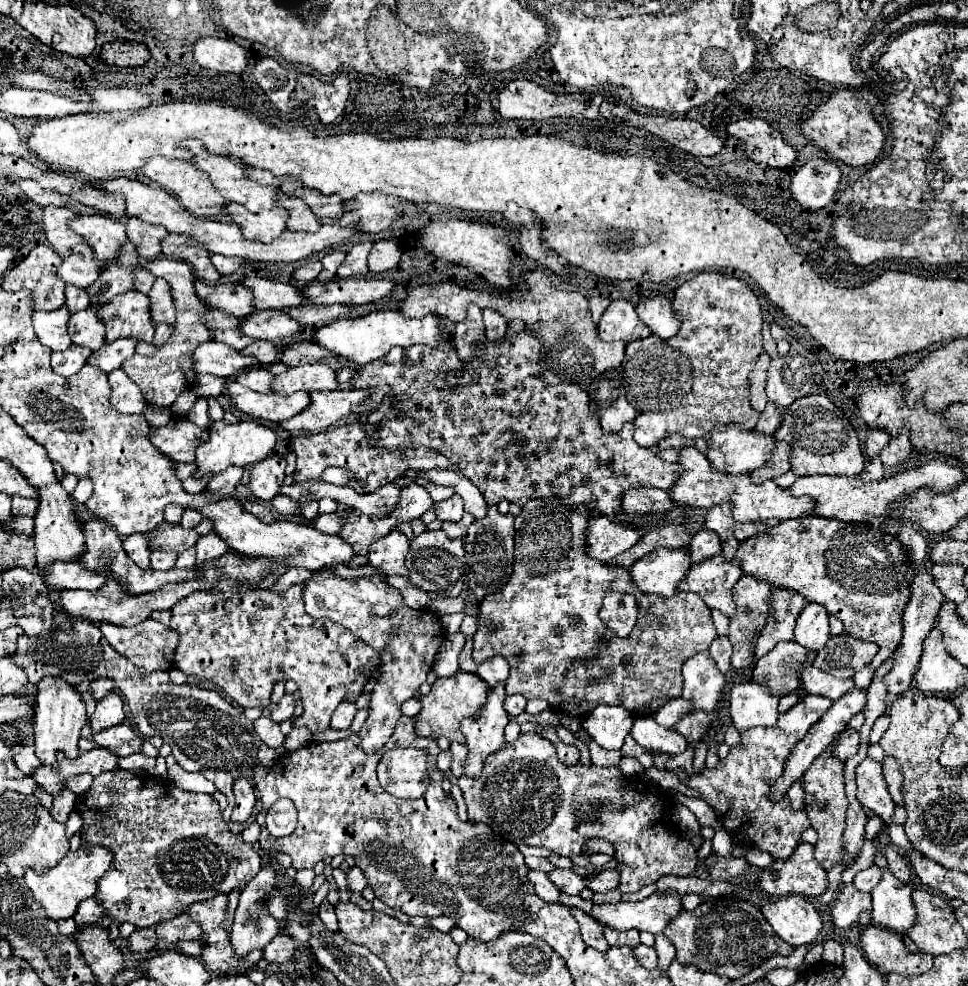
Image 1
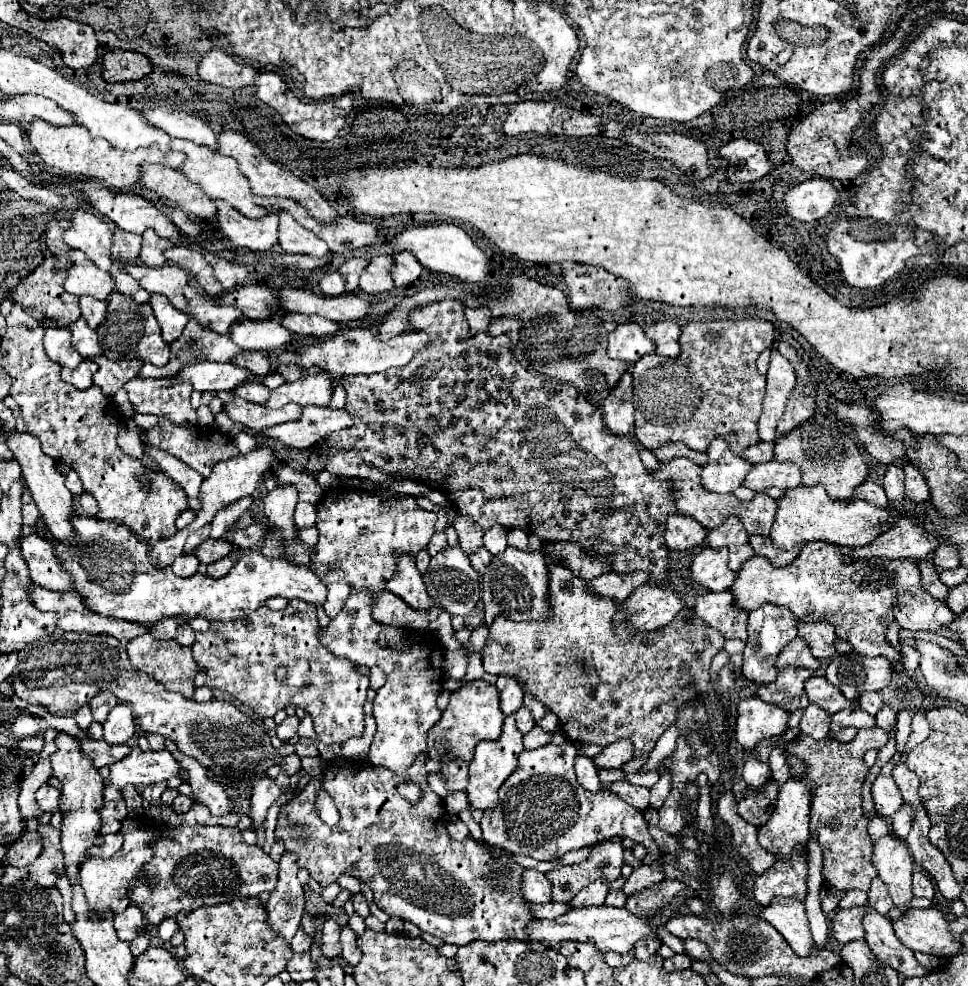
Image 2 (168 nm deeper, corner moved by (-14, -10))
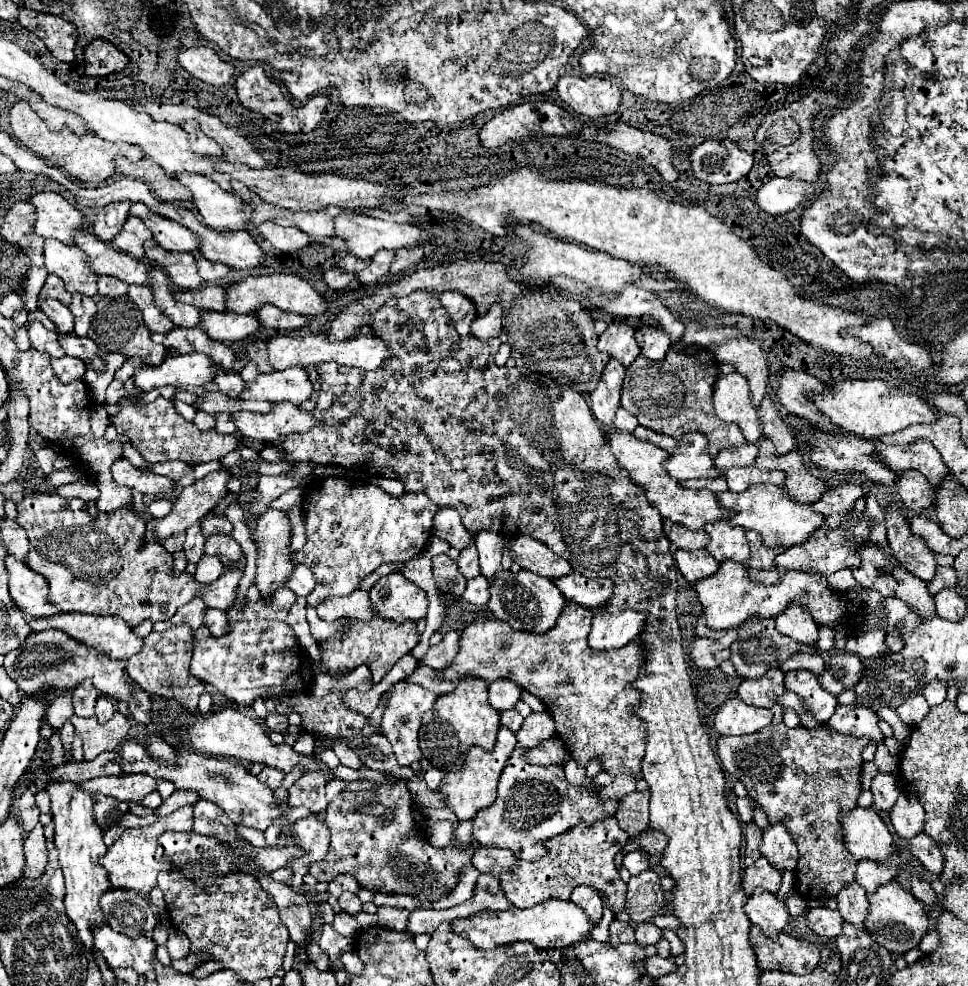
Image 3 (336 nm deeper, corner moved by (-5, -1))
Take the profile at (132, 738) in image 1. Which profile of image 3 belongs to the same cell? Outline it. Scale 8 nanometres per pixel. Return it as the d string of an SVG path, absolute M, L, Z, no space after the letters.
M53 734L53 736L49 738L49 744L51 744L51 754L49 754L47 764L49 764L49 766L61 766L61 764L65 764L67 760L65 760L65 750L63 750L61 740L55 738L55 734Z

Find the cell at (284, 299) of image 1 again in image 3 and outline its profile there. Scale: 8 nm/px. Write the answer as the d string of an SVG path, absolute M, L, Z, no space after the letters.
M203 286L197 290L185 290L185 292L175 294L175 298L181 302L187 302L201 310L215 310L215 312L227 310L225 296L227 294L225 294L223 286Z

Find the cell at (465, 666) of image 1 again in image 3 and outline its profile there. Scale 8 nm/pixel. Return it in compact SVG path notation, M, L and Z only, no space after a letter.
M459 630L447 632L437 646L429 648L429 652L421 660L421 664L431 666L431 668L437 668L437 670L447 668L455 660L455 656L459 654L459 650L461 650L459 640L461 640L461 632Z

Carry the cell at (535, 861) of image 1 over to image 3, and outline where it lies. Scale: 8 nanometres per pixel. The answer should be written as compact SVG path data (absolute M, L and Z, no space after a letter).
M605 818L593 826L587 826L581 822L579 826L567 830L567 834L559 834L559 836L551 838L545 844L547 854L543 858L539 858L537 862L521 860L519 866L515 866L515 870L511 874L503 872L499 884L505 892L505 896L517 908L531 908L531 906L537 906L537 904L553 900L553 898L569 900L575 886L589 884L597 892L605 894L607 904L613 912L619 912L625 906L627 884L621 880L619 870L613 864L613 858L627 844L627 840L629 840L629 836L619 828L615 818Z

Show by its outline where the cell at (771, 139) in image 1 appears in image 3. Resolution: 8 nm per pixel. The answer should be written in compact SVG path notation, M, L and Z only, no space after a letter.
M707 140L691 150L691 166L703 182L729 184L751 170L753 156L731 140Z

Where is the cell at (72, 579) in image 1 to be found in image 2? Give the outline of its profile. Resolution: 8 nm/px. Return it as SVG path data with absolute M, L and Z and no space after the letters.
M38 533L22 537L20 551L36 585L48 587L50 591L74 591L72 577L62 571L60 563L56 563L52 547L44 537L40 537Z

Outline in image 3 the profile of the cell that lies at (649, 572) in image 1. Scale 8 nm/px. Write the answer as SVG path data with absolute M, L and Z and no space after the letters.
M607 608L595 610L593 626L589 632L589 646L597 650L621 648L637 638L645 626L645 616L631 608L609 612Z

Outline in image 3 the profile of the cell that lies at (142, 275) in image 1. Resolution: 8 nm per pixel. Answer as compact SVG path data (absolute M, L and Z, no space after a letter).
M99 276L97 286L99 286L99 296L125 296L129 288L125 282L119 282L119 278L111 276Z

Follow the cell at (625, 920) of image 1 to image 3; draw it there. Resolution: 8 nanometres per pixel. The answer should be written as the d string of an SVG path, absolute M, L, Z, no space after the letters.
M547 900L535 908L511 908L505 912L491 912L491 910L483 910L481 914L473 914L471 918L457 918L451 922L453 930L461 936L465 936L467 940L471 940L477 948L483 950L491 950L495 946L503 946L503 944L511 944L511 942L533 942L539 948L551 948L551 946L559 946L565 948L569 944L573 944L575 940L591 940L591 920L587 918L587 914L583 914L583 908L575 906L575 902L571 900Z

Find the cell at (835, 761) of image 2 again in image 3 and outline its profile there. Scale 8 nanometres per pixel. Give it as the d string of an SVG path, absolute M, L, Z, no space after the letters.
M783 722L765 726L755 734L747 736L721 736L717 742L719 758L723 768L745 784L749 796L767 812L769 822L783 822L791 832L799 848L799 864L795 870L795 890L803 898L831 898L855 882L857 860L849 854L843 842L843 826L839 822L839 812L853 810L861 794L859 774L861 774L861 750L871 742L871 738L855 738L839 734L827 726L807 730L803 726L787 728Z

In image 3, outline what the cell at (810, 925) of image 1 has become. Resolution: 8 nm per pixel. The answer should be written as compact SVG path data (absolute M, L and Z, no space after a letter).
M759 888L755 890L747 904L743 906L745 914L749 916L749 920L757 926L761 926L763 934L767 938L777 938L777 934L789 924L791 920L791 914L785 906L783 900L775 898L775 894Z

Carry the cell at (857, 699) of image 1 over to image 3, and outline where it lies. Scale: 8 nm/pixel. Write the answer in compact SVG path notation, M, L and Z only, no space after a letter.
M779 822L769 824L763 830L759 852L779 870L795 870L799 862L799 850L787 828Z

